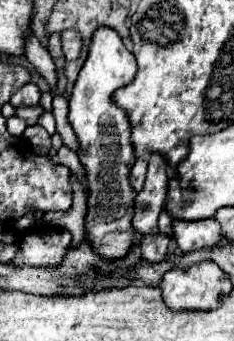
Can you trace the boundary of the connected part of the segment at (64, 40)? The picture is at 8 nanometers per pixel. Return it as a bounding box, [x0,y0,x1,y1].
[61,30,81,62]

